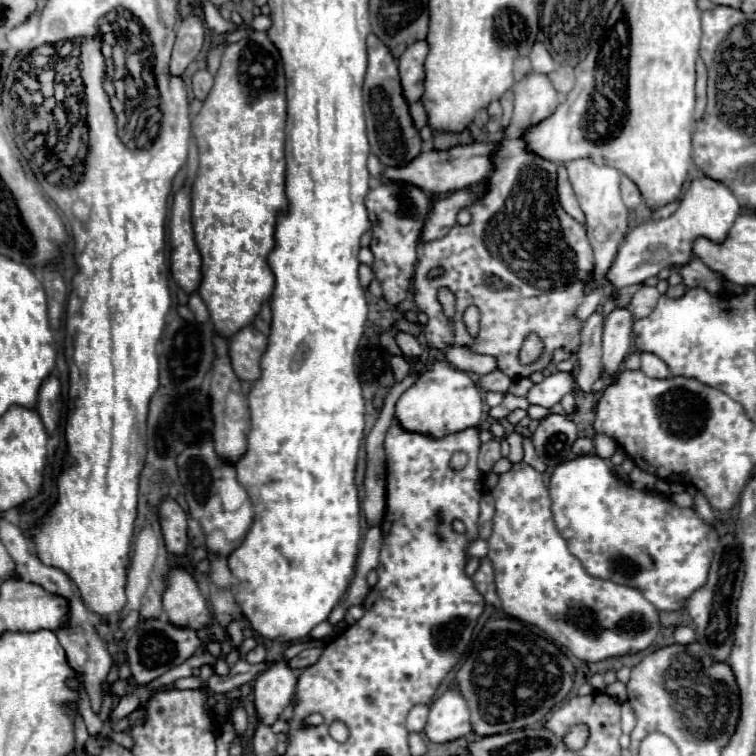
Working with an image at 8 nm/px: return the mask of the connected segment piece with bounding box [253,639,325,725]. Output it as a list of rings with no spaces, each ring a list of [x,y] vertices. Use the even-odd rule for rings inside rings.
[[[309,639],[291,644],[277,665],[269,667],[265,673],[261,673],[255,679],[253,695],[255,695],[255,711],[257,711],[259,721],[263,721],[265,725],[273,725],[281,717],[289,701],[293,699],[297,675],[287,667],[287,659],[295,657],[306,648],[324,645],[323,639]]]

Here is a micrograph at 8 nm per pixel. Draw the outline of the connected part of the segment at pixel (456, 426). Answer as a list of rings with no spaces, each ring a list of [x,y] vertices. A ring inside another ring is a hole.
[[[437,361],[397,399],[395,419],[399,421],[399,425],[403,425],[403,429],[411,433],[447,437],[447,433],[459,433],[459,429],[477,426],[483,415],[480,404],[480,389],[475,381],[449,363]]]

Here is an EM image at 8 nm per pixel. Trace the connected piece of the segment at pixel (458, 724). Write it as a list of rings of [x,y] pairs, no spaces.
[[[449,689],[439,699],[435,699],[425,725],[425,735],[431,743],[449,743],[465,737],[469,731],[469,709],[457,689]]]

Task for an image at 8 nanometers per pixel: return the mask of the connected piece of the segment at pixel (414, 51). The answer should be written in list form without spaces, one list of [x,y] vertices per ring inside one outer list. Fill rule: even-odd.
[[[417,41],[415,45],[409,45],[399,59],[399,77],[403,85],[403,97],[407,97],[407,103],[415,103],[423,95],[423,61],[427,57],[427,51],[427,41]]]

